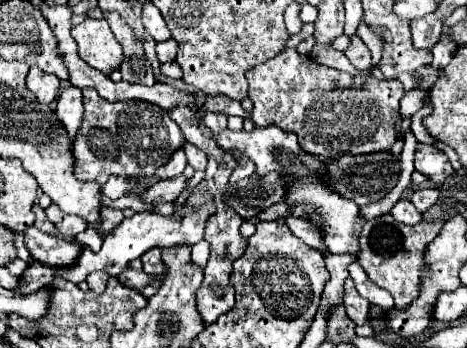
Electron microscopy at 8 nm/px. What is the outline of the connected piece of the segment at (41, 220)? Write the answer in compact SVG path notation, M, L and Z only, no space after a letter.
M34 205L32 211L36 213L36 221L34 221L34 225L36 225L40 231L44 231L44 233L48 233L48 235L56 231L56 225L52 225L52 223L48 221L48 217L46 217L46 213L44 213L44 209L42 209L40 205Z

